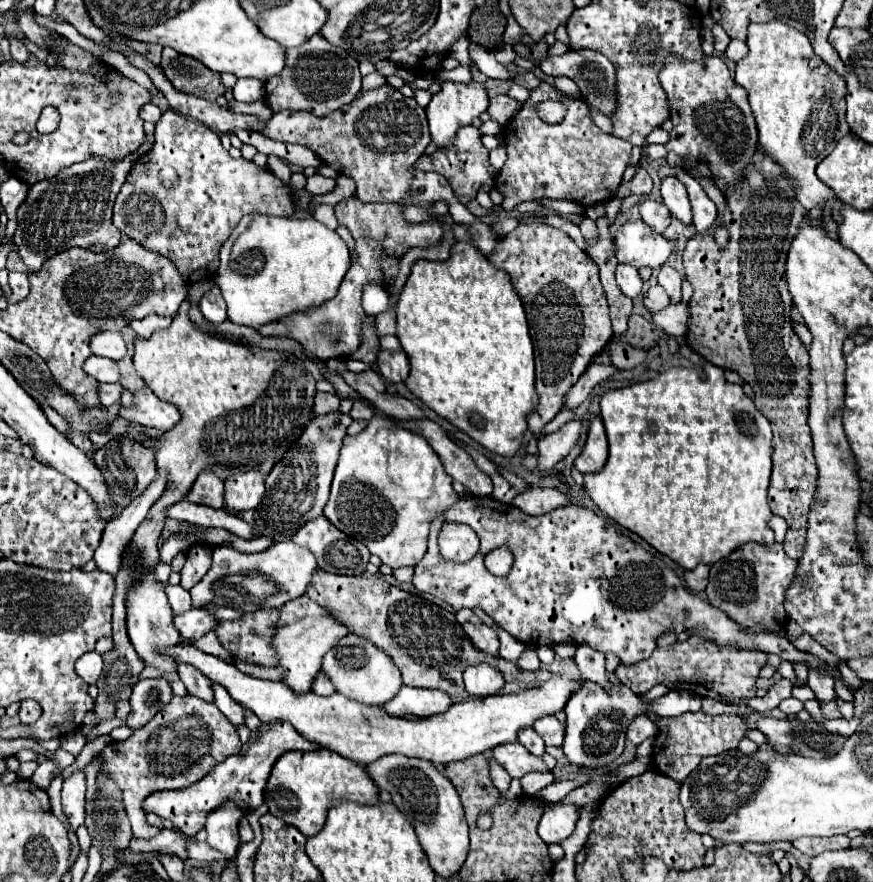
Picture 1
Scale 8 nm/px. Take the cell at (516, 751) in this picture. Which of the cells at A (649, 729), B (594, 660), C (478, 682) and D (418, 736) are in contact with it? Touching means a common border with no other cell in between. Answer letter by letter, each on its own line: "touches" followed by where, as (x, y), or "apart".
A: apart
B: apart
C: apart
D: touches (502, 743)

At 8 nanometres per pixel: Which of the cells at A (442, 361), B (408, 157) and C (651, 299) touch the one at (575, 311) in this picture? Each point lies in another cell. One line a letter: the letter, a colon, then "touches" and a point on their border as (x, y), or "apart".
A: touches (528, 332)
B: touches (493, 249)
C: apart

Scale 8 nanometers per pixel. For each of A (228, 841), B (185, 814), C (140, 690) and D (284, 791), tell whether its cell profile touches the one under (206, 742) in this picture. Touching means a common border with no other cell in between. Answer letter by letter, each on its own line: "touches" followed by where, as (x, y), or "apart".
A: apart
B: touches (191, 783)
C: touches (155, 715)
D: apart

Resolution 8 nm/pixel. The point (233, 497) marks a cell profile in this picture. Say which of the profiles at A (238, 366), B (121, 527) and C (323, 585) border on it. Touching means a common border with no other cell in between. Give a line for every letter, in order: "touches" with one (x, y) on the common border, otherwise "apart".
A: touches (246, 468)
B: apart
C: apart

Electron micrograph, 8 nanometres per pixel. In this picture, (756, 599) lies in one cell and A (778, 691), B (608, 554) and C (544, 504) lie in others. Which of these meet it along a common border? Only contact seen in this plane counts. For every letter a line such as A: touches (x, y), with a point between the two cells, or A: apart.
A: apart
B: touches (727, 615)
C: apart

